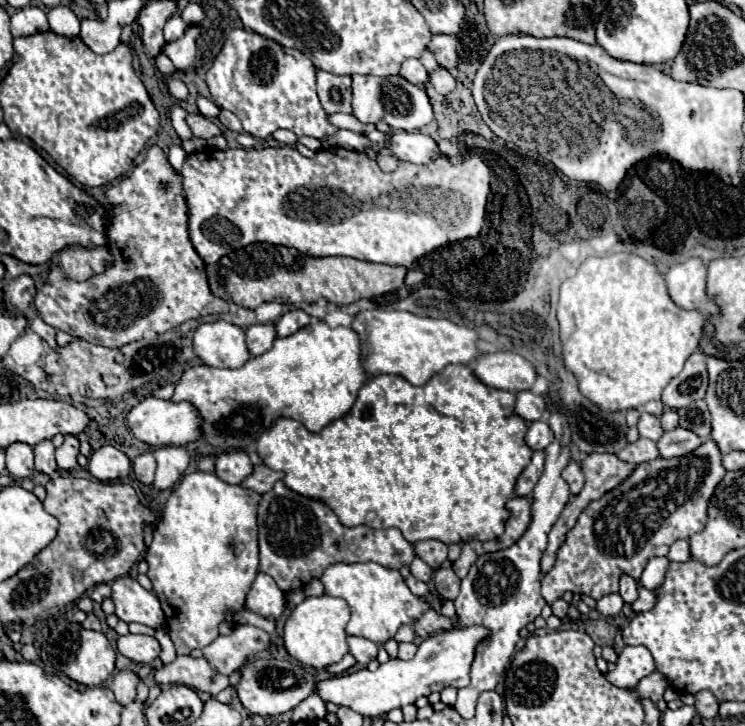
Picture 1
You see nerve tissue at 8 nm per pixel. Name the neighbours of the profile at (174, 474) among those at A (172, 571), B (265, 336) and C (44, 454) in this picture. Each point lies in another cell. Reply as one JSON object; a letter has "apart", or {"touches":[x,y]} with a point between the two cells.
{"A":{"touches":[180,479]},"B":"apart","C":"apart"}

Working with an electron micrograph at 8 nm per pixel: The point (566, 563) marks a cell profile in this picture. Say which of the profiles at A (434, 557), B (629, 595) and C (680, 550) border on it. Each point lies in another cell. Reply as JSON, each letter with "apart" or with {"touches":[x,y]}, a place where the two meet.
{"A":"apart","B":{"touches":[627,575]},"C":{"touches":[673,543]}}

